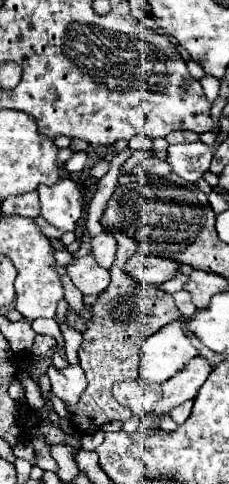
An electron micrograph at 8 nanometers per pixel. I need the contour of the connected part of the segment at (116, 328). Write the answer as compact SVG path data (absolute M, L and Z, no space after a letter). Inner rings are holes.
M122 260L122 264L116 264L116 262L112 264L112 268L110 268L112 280L110 280L108 288L98 296L96 304L92 304L90 308L84 308L80 292L74 288L70 278L64 276L64 270L60 270L60 266L56 264L56 268L60 272L60 280L64 284L64 298L68 302L68 308L78 314L84 314L88 318L88 328L82 334L84 342L78 352L80 366L86 374L88 386L86 386L80 402L68 410L74 430L80 434L90 434L90 432L98 430L104 422L110 422L110 420L130 420L132 418L130 410L120 406L112 398L110 388L116 382L134 380L138 376L138 366L140 366L140 344L148 336L158 332L162 326L166 326L168 322L180 318L180 312L170 294L164 294L158 286L140 286L140 282L132 280L124 272L124 264L126 264L126 260Z

